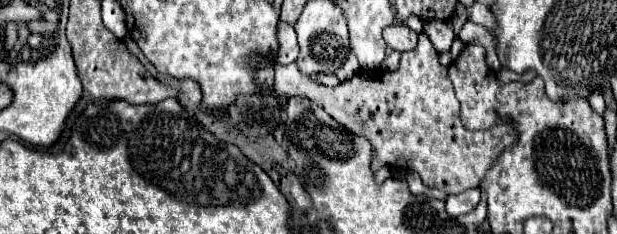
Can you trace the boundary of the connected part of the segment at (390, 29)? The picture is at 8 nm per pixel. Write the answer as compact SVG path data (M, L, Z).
M401 23L387 25L383 29L383 39L387 41L387 45L391 49L397 49L401 53L415 49L415 45L417 45L417 33L411 31L407 25L401 25Z

